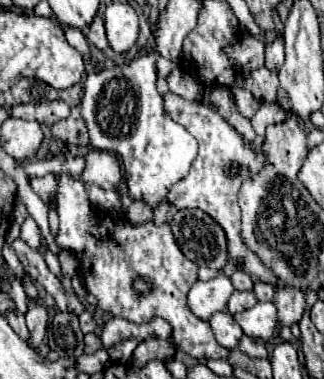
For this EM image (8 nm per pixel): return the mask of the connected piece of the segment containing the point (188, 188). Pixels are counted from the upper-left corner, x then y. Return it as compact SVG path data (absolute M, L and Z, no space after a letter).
M167 93L163 95L163 105L167 115L173 121L181 123L199 141L197 159L193 161L189 173L167 191L167 201L173 203L177 209L201 209L211 219L217 219L217 223L221 223L225 231L231 261L241 267L241 271L245 271L253 281L277 285L277 277L273 275L273 271L269 271L269 267L265 267L261 259L257 259L257 255L253 255L253 251L245 247L241 239L241 209L237 203L241 183L259 175L259 171L267 163L267 155L261 153L257 143L245 143L245 139L223 119L223 115L211 103L187 101L179 95Z

